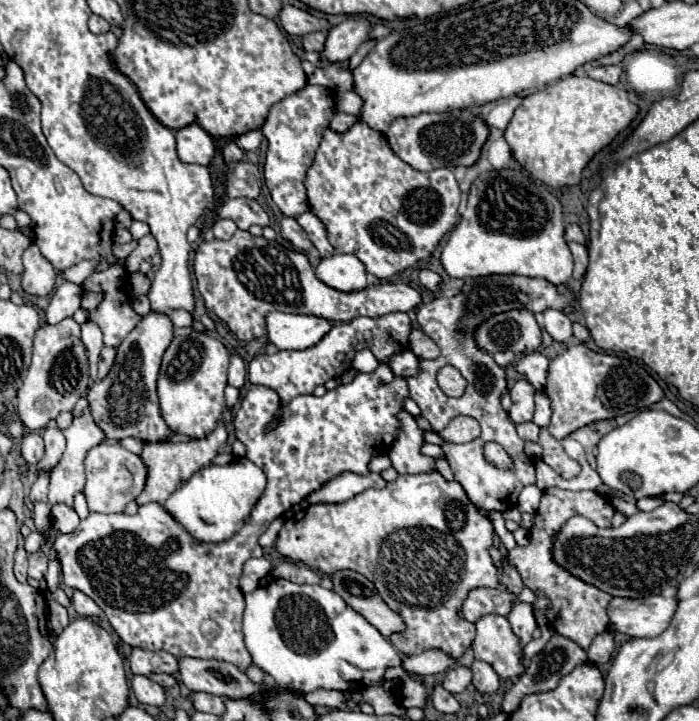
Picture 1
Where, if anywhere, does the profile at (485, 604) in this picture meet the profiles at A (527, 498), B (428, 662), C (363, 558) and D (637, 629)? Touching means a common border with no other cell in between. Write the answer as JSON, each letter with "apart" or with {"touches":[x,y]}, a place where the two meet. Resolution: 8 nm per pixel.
{"A":"apart","B":"apart","C":{"touches":[467,596]},"D":"apart"}

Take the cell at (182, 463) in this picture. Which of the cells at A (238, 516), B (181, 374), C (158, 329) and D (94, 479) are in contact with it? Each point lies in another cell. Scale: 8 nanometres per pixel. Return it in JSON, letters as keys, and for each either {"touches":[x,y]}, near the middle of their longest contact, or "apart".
{"A":{"touches":[185,481]},"B":{"touches":[209,433]},"C":{"touches":[153,442]},"D":{"touches":[146,476]}}

